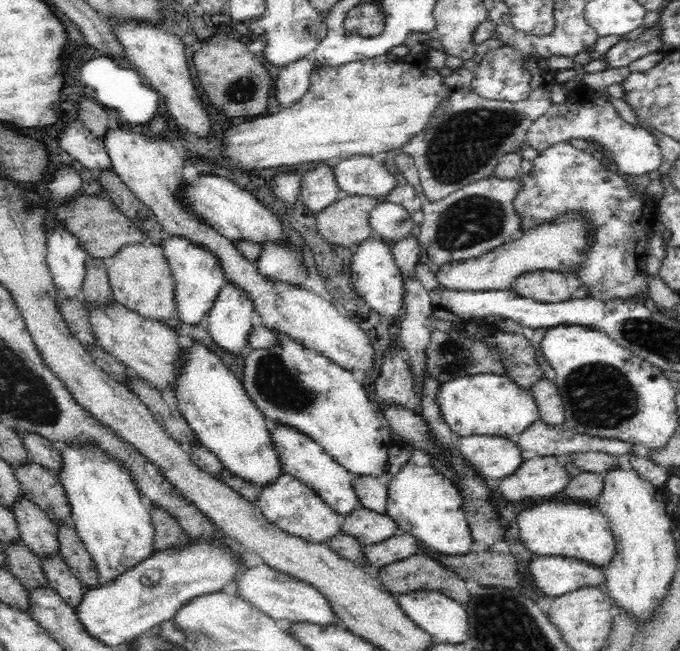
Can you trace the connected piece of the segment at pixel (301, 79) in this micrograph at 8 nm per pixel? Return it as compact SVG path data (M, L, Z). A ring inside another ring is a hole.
M308 56L297 58L278 69L275 96L280 108L297 103L306 94L310 84L310 76L316 68L317 63L311 56Z

